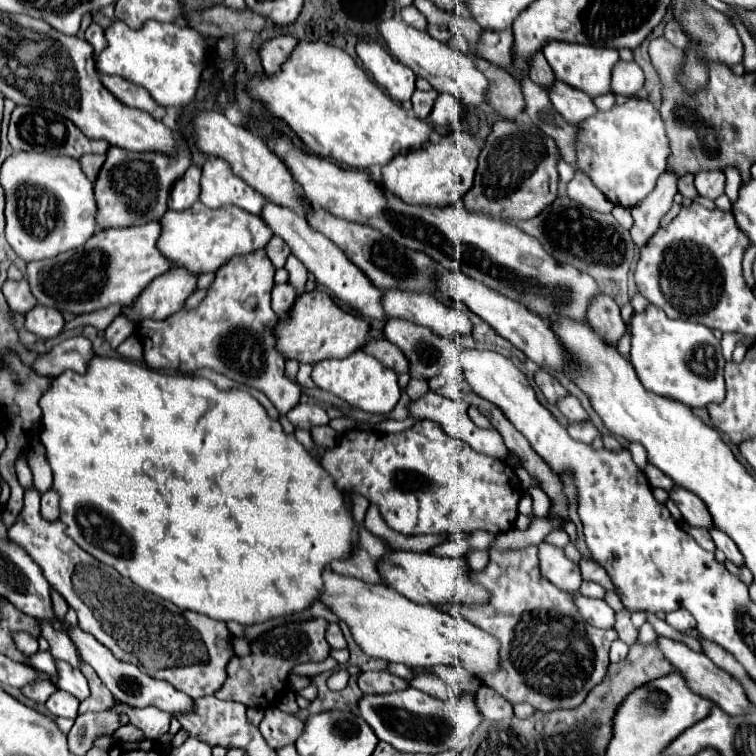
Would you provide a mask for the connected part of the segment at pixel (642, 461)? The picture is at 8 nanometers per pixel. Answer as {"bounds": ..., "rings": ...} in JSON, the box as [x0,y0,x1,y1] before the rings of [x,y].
{"bounds":[628,443,648,469],"rings":[[[630,443],[628,451],[632,453],[632,461],[634,461],[640,469],[644,469],[646,463],[648,463],[648,459],[646,459],[646,449],[644,449],[640,443]]]}

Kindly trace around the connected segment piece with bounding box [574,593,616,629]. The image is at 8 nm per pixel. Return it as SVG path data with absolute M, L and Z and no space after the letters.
M574 593L576 595L576 605L580 609L580 613L584 615L584 619L598 627L598 629L614 629L614 611L606 605L606 601L602 599L590 599L590 597L584 597L580 593Z

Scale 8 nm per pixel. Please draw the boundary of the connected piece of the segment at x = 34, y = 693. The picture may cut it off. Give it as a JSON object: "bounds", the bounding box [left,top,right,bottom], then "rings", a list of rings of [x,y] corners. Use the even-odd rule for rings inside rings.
{"bounds":[22,679,56,703],"rings":[[[38,679],[32,685],[22,687],[22,693],[26,697],[30,697],[32,701],[38,701],[38,703],[44,703],[52,695],[52,691],[56,691],[56,687],[50,681],[44,681],[44,679]]]}

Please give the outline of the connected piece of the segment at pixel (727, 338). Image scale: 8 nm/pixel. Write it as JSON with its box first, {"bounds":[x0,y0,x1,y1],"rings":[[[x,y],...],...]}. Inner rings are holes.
{"bounds":[722,335,754,361],"rings":[[[724,335],[722,337],[722,355],[726,361],[732,361],[732,351],[734,351],[734,345],[742,341],[746,347],[750,347],[754,343],[754,339],[748,339],[744,335]]]}

